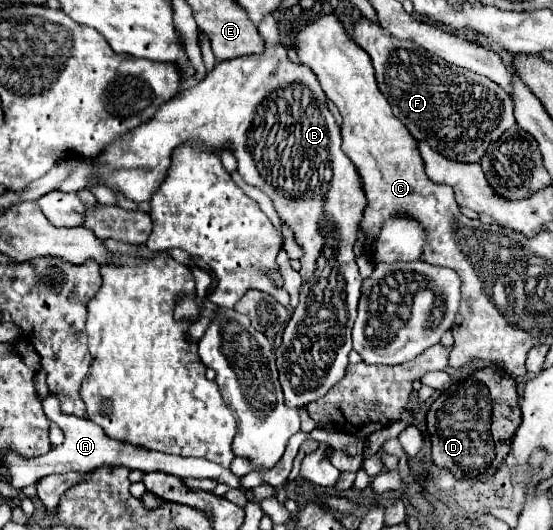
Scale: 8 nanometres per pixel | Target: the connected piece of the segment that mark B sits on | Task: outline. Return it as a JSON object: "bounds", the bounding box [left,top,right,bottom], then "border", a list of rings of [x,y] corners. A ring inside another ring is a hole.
{"bounds":[57,16,367,408],"border":[[[267,16],[259,24],[259,36],[265,42],[261,54],[217,62],[217,66],[207,74],[203,82],[179,92],[173,100],[163,104],[149,122],[135,128],[129,136],[121,138],[119,142],[109,144],[97,156],[99,162],[105,162],[101,168],[75,170],[71,178],[67,178],[57,190],[77,192],[81,188],[91,186],[89,178],[97,178],[109,188],[121,190],[133,202],[147,202],[157,190],[157,186],[163,182],[175,146],[187,140],[203,140],[213,150],[229,146],[229,150],[235,152],[239,158],[239,174],[243,176],[243,180],[259,188],[273,200],[281,222],[287,224],[289,230],[293,230],[295,242],[303,248],[303,286],[299,304],[293,310],[293,316],[283,332],[281,346],[275,350],[285,402],[289,408],[299,408],[313,400],[319,400],[335,382],[339,382],[345,376],[345,368],[349,364],[347,354],[351,352],[351,326],[357,316],[357,302],[363,286],[359,268],[355,264],[353,244],[367,200],[361,192],[361,180],[355,170],[355,164],[341,150],[341,130],[327,108],[327,96],[319,86],[315,72],[307,64],[295,64],[289,60],[287,46],[281,42],[281,34],[273,16]]]}

